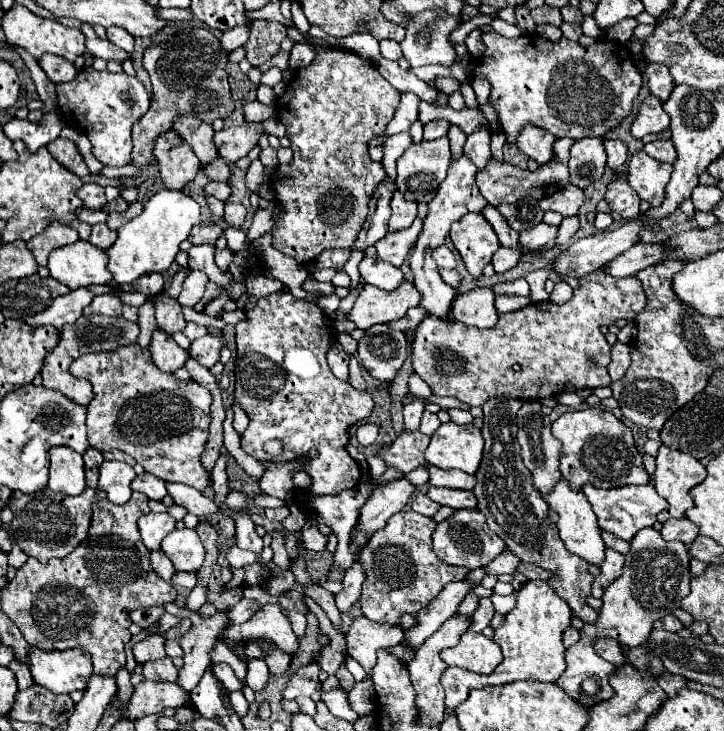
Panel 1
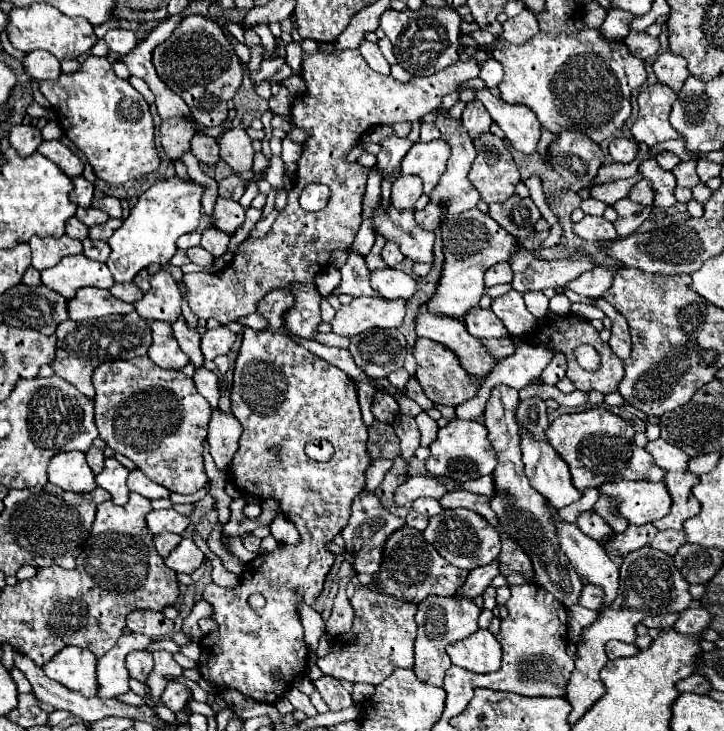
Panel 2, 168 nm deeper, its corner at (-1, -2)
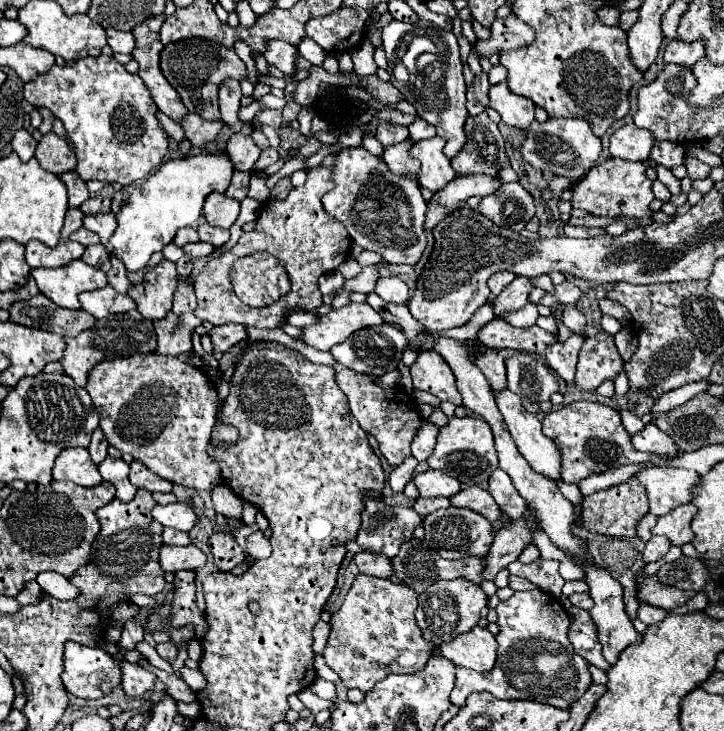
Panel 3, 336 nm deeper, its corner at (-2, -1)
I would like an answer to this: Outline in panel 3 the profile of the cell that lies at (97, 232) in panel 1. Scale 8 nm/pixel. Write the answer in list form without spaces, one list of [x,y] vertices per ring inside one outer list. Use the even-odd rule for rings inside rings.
[[[96,244],[96,246],[88,246],[86,252],[82,254],[82,260],[90,266],[96,266],[104,272],[110,270],[110,252],[102,246],[102,244]]]

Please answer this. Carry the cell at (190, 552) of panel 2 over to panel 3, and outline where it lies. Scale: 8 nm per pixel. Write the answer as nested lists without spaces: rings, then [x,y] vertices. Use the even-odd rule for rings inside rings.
[[[162,546],[160,548],[160,566],[164,572],[180,572],[180,570],[198,570],[206,564],[204,552],[194,546]]]

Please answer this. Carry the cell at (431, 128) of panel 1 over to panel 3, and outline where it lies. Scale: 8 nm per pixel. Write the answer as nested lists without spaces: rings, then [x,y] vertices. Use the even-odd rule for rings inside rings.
[[[422,118],[414,120],[414,122],[408,126],[408,130],[410,130],[410,138],[412,138],[414,142],[428,140],[428,138],[434,138],[434,136],[436,136],[436,128],[434,128],[432,124],[428,124],[426,120],[422,120]]]

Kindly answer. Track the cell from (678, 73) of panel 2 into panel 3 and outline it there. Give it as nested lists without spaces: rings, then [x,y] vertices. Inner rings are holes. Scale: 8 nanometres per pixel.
[[[672,40],[664,50],[664,64],[678,64],[684,68],[692,68],[700,58],[704,58],[704,48],[700,40],[690,44]]]

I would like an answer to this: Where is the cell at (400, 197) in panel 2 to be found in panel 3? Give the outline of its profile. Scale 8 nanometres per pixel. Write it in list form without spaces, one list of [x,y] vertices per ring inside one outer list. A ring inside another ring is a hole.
[[[408,138],[406,142],[402,142],[402,144],[396,144],[394,148],[384,148],[384,162],[386,162],[386,166],[390,168],[390,172],[392,174],[396,174],[396,176],[410,176],[410,178],[416,178],[418,176],[418,172],[420,172],[420,164],[418,164],[418,160],[414,160],[414,158],[410,158],[410,154],[408,154],[408,148],[412,146],[412,140]]]

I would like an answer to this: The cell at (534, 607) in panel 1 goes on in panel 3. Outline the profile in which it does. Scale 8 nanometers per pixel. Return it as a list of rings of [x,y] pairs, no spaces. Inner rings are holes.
[[[544,590],[514,592],[498,608],[498,660],[496,666],[486,673],[478,673],[456,666],[456,684],[450,694],[454,706],[464,706],[472,692],[490,692],[500,700],[538,700],[556,708],[568,710],[592,682],[588,662],[578,656],[568,642],[570,618],[558,598]],[[540,640],[540,642],[534,642]]]

